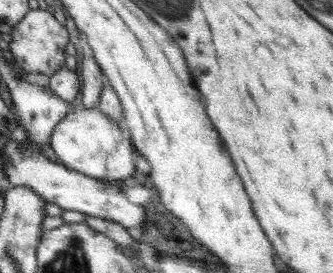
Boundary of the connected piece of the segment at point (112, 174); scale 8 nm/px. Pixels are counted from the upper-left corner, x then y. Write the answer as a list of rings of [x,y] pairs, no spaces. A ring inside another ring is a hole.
[[[96,106],[70,111],[54,127],[49,143],[65,168],[90,175],[94,179],[116,182],[130,178],[136,171],[134,157],[138,151],[124,139],[117,122]]]

